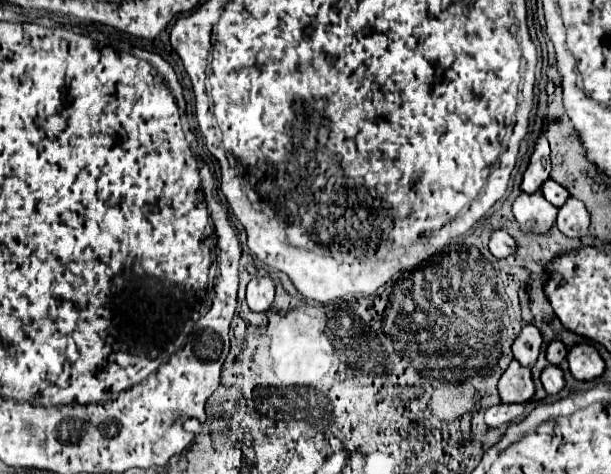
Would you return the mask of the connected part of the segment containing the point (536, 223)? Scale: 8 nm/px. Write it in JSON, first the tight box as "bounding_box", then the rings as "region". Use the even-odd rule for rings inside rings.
{"bounding_box":[513,191,557,233],"region":[[[541,191],[533,195],[521,193],[513,203],[513,215],[525,233],[547,233],[557,221],[557,211],[557,207],[545,201]]]}

